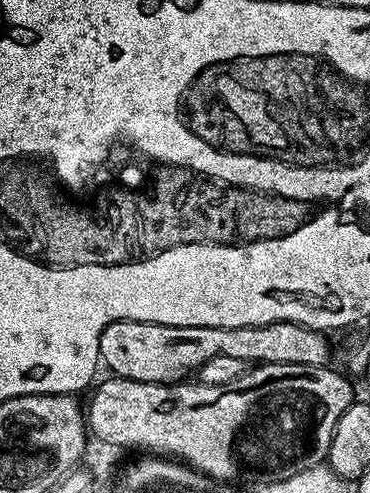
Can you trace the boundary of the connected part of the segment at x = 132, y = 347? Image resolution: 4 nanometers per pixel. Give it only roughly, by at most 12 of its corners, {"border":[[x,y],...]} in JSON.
{"border":[[114,320],[111,376],[174,384],[209,358],[326,365],[318,327]]}

